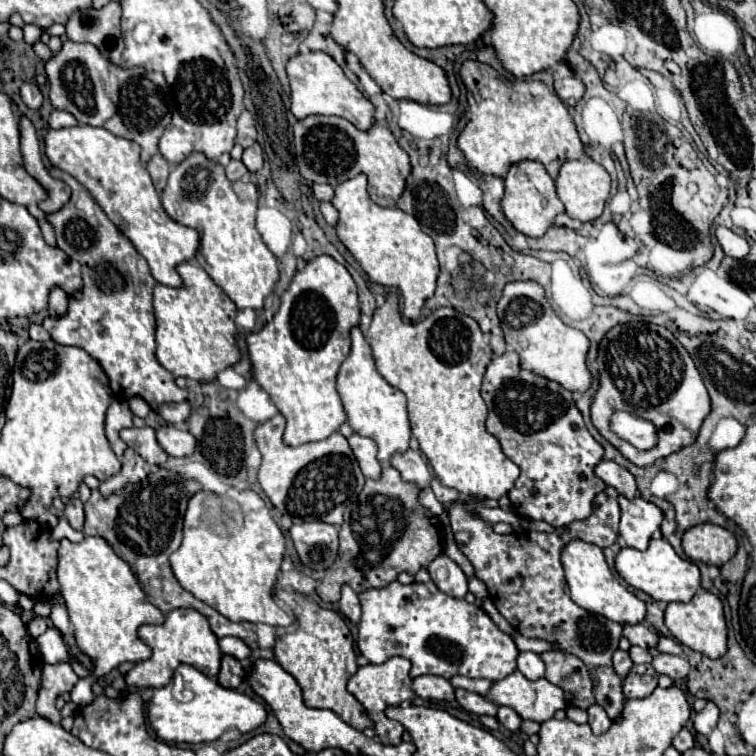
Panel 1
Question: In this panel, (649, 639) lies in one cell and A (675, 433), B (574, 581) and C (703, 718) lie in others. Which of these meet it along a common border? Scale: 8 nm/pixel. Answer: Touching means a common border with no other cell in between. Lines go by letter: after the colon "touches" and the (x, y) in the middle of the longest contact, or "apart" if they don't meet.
A: apart
B: touches (634, 624)
C: apart

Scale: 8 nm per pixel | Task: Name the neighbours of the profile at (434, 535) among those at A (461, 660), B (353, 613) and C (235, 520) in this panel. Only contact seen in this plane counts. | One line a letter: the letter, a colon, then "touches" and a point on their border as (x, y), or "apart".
A: touches (378, 587)
B: touches (342, 587)
C: apart

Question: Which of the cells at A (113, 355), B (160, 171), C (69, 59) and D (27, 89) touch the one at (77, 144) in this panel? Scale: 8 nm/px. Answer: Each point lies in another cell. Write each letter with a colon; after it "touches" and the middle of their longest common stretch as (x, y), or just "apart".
A: touches (109, 219)
B: touches (151, 179)
C: touches (118, 136)
D: apart

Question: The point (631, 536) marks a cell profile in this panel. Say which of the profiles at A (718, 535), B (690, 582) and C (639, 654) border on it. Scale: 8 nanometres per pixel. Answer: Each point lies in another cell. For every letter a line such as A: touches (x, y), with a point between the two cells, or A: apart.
A: apart
B: touches (640, 549)
C: apart

